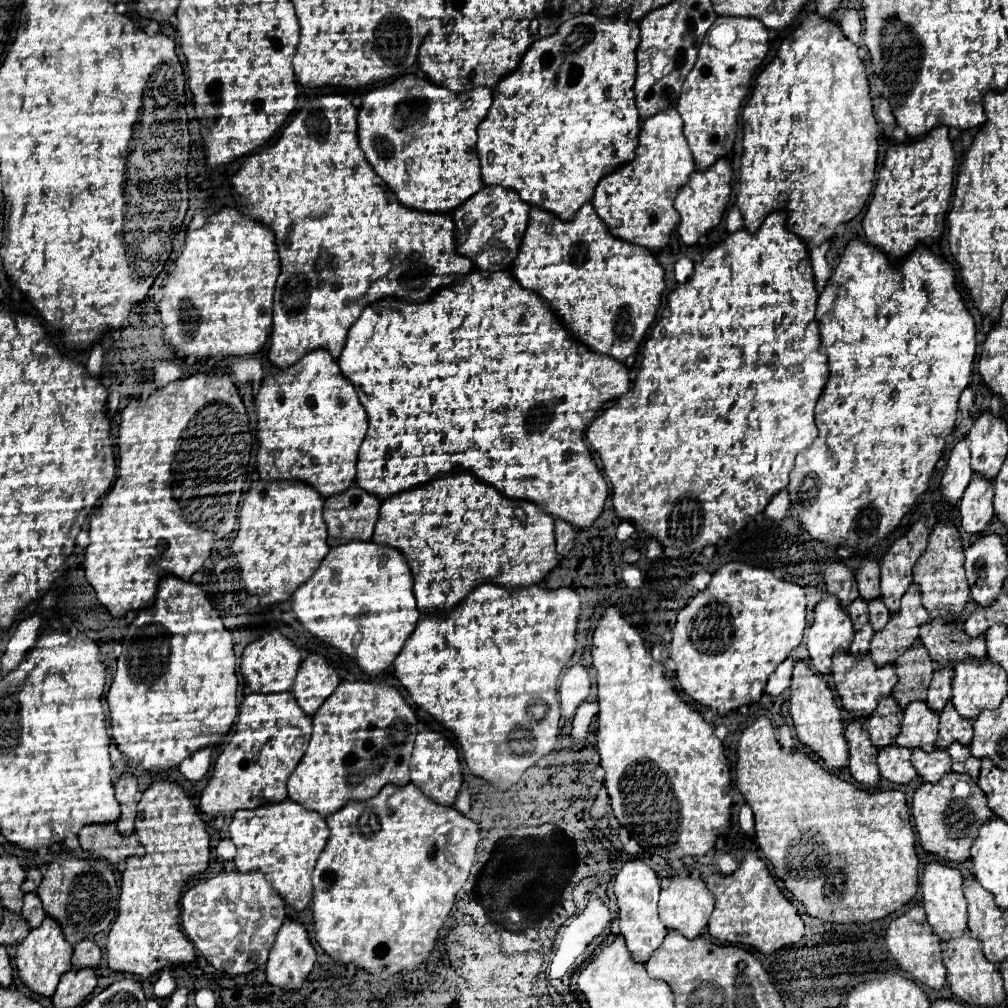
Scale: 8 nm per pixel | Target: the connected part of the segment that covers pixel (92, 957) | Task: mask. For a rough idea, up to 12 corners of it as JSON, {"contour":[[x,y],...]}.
{"contour":[[95,940],[75,944],[75,968],[97,968],[101,950]]}

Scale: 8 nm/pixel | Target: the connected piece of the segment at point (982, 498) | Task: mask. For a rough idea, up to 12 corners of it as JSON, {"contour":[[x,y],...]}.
{"contour":[[973,474],[961,526],[981,534],[995,516],[993,482]]}

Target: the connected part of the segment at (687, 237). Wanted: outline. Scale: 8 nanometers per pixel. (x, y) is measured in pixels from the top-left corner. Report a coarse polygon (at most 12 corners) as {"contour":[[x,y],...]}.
{"contour":[[731,164],[695,170],[673,202],[681,240],[715,228],[731,196]]}

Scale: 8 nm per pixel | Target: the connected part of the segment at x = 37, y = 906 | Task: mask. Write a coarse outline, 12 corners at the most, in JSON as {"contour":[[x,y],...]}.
{"contour":[[27,892],[21,914],[35,928],[45,918],[37,892]]}

